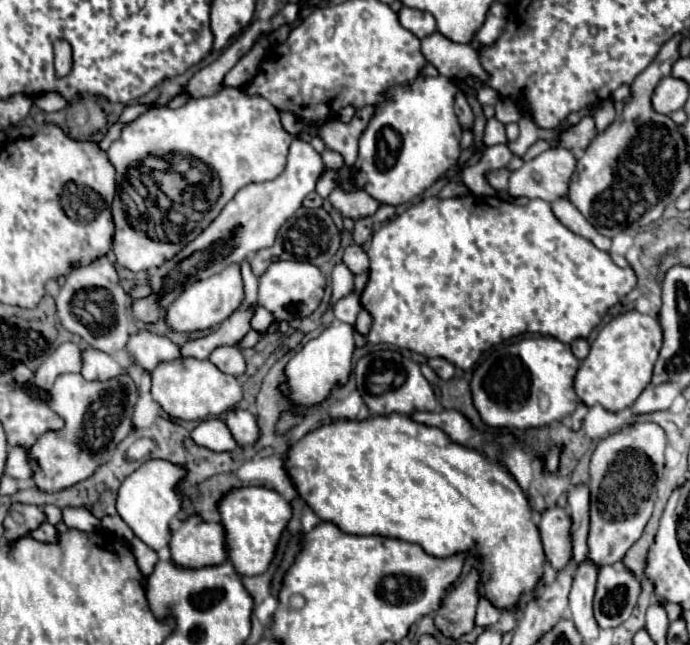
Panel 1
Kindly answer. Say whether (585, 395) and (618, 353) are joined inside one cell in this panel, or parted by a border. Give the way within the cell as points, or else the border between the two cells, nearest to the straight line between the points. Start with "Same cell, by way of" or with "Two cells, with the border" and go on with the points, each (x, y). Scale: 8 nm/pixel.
Same cell, by way of (612, 360)

